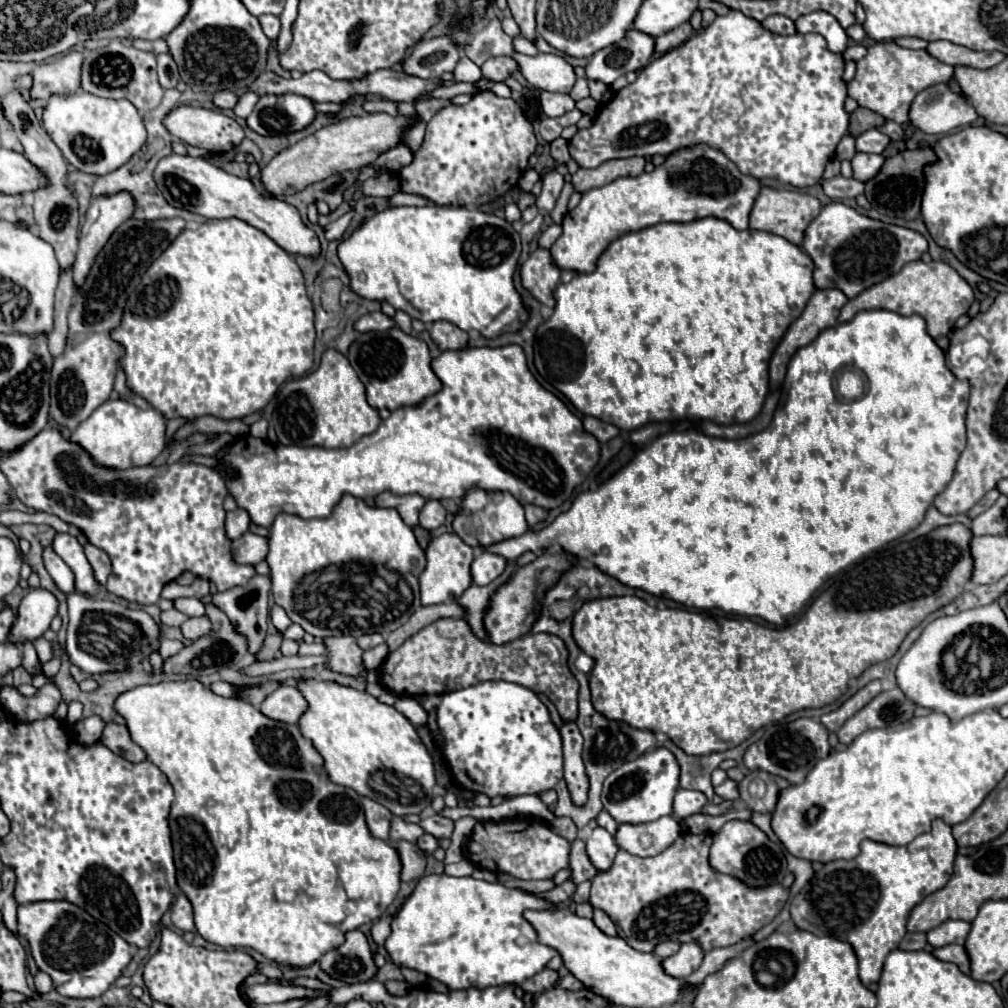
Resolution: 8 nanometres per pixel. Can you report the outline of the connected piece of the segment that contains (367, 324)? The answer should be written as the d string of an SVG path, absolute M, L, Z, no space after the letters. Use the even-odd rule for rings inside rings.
M378 311L378 313L368 313L368 315L360 317L358 323L356 323L356 331L360 331L360 333L366 333L366 331L386 331L386 329L390 329L394 325L396 325L396 321L392 317L388 317L382 311Z

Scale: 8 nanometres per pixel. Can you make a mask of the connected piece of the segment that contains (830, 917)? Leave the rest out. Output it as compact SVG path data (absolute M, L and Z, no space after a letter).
M942 819L932 823L930 833L918 835L912 843L902 847L864 839L858 857L830 861L814 873L814 877L792 899L790 917L798 929L848 941L858 955L860 981L864 985L876 983L886 955L898 949L906 935L910 911L924 897L948 883L954 857L956 841L952 837L952 827Z

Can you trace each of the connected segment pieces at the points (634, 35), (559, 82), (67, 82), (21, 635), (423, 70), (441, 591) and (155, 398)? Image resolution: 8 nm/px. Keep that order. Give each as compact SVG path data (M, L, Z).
M630 29L622 41L604 47L590 57L590 63L586 67L588 79L612 85L628 71L640 71L642 67L646 67L652 53L654 39L646 33Z
M514 53L512 57L520 65L520 71L528 79L528 83L536 89L570 93L576 83L574 67L560 55L538 53L536 57L528 57L522 53Z
M70 51L58 61L42 63L32 71L34 85L30 89L32 99L48 99L50 95L72 95L80 91L80 67L84 55Z
M32 589L24 595L18 607L18 619L14 621L10 641L22 643L24 639L38 639L50 627L50 621L58 613L58 599L48 589Z
M440 35L430 41L420 41L402 61L402 71L420 79L440 79L442 73L454 71L460 55L456 43L448 35Z
M444 533L432 539L426 549L426 559L428 559L426 569L420 575L422 605L438 605L438 603L456 601L472 585L470 565L474 561L474 549L466 545L456 533Z
M210 219L196 229L184 229L166 251L148 267L148 271L142 277L140 287L130 295L128 305L124 309L124 317L120 327L112 331L112 339L122 343L126 353L120 359L120 367L124 369L128 377L128 387L144 397L154 409L162 411L168 419L172 417L186 417L186 419L196 419L200 415L214 415L220 419L240 419L244 415L256 413L266 403L274 397L276 389L288 379L288 377L298 377L304 375L306 371L312 369L314 363L314 339L316 339L316 329L314 329L314 311L312 303L306 295L306 285L300 267L296 265L294 257L288 255L282 247L278 247L266 233L260 229L248 225L242 219Z

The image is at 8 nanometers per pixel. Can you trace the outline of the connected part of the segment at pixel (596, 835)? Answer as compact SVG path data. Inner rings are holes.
M594 827L592 835L586 839L586 851L594 867L598 871L606 871L612 865L614 855L618 853L618 847L614 843L614 837L606 829Z

